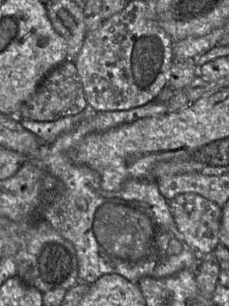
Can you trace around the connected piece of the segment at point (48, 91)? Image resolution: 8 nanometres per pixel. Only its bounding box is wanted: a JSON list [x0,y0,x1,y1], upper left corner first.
[16,59,87,122]

